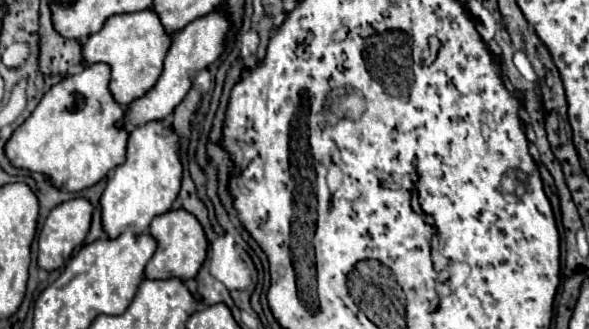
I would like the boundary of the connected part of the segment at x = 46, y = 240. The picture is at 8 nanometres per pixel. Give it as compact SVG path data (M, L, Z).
M85 199L65 201L49 213L49 217L43 223L43 229L39 233L39 255L37 255L39 269L53 271L53 269L63 267L71 259L73 251L79 249L85 241L85 235L89 231L89 223L91 223L91 215L93 215L93 205Z

